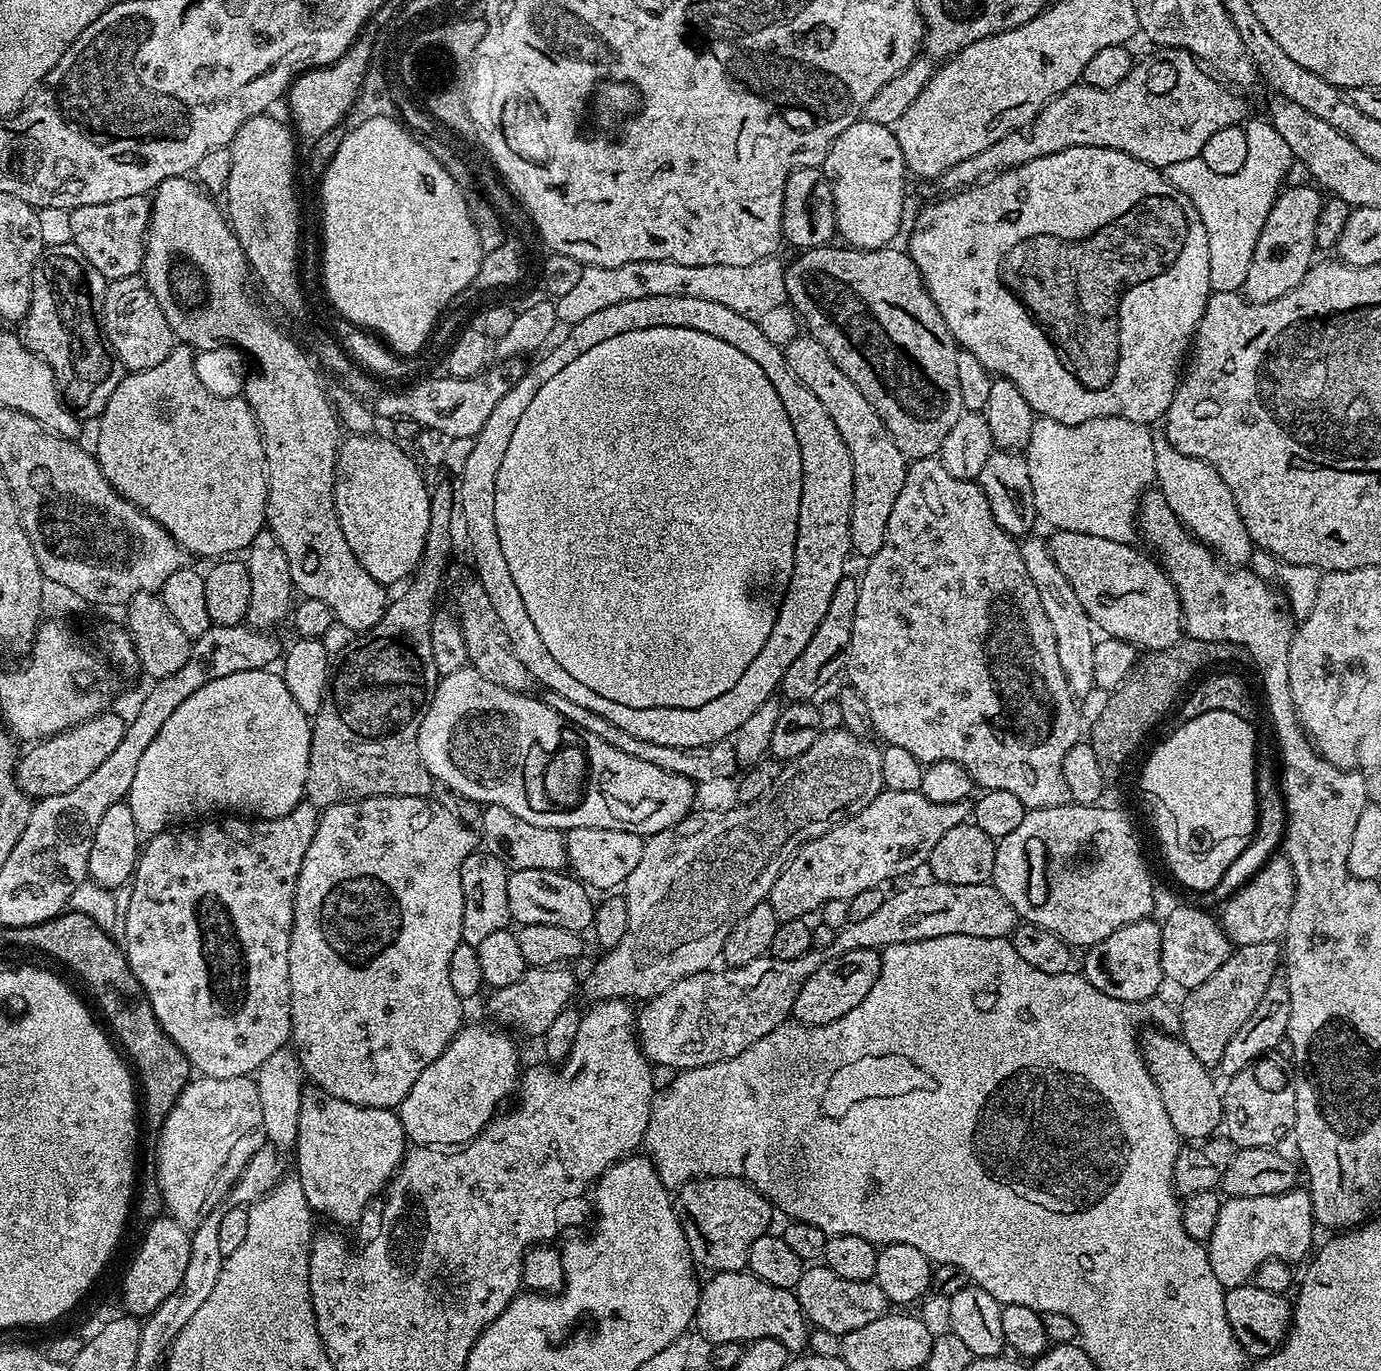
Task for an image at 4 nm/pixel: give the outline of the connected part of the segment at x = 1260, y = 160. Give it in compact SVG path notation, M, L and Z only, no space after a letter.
M1249 119L1243 125L1246 134L1246 163L1238 174L1214 174L1206 162L1202 162L1199 156L1190 158L1186 162L1174 162L1174 166L1166 166L1162 169L1164 176L1176 187L1179 192L1186 194L1190 202L1198 210L1202 218L1202 226L1206 226L1206 238L1210 242L1210 282L1212 292L1240 292L1246 282L1246 270L1252 261L1254 246L1258 242L1258 234L1262 234L1262 226L1266 226L1266 218L1270 214L1272 204L1282 191L1288 172L1293 163L1290 146L1286 146L1282 134L1274 130L1274 126L1267 119Z

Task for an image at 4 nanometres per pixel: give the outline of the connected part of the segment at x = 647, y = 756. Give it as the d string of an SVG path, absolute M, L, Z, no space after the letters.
M544 688L538 698L543 704L550 706L550 710L554 710L559 716L566 718L566 722L574 722L574 726L582 726L582 730L590 730L590 734L598 734L598 738L602 738L602 742L610 742L610 746L614 746L614 750L622 750L622 754L630 754L630 758L642 758L642 762L662 766L662 770L670 770L670 774L682 774L697 785L712 784L715 780L728 780L732 775L734 775L733 777L737 775L736 750L728 740L719 740L706 746L690 746L689 748L658 746L654 742L642 742L642 738L634 738L634 734L626 734L626 730L614 726L614 722L606 722L606 718L602 718L602 714L594 714L592 707L587 708L579 702L570 702L570 698L562 698L562 694L558 694L554 690Z

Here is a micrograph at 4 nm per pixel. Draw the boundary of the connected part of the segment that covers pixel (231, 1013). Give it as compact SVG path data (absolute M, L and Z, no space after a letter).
M301 802L290 810L290 814L279 816L273 820L261 820L259 818L212 818L209 824L200 824L197 828L188 828L192 826L180 826L175 830L158 832L147 837L146 843L141 847L136 861L136 870L130 881L130 906L126 914L122 917L122 930L124 928L124 940L122 947L124 953L128 956L130 970L134 970L134 978L142 982L146 994L150 998L150 1006L162 1026L166 1030L168 1037L179 1046L182 1054L186 1054L188 1063L200 1076L209 1076L210 1078L238 1078L239 1076L252 1076L257 1073L262 1062L269 1058L279 1048L285 1047L289 1043L292 1035L292 1015L290 1014L290 962L288 961L288 951L290 950L290 930L294 922L294 902L296 901L296 883L298 874L302 870L302 858L306 858L306 850L310 850L310 838L314 838L314 830L318 819L318 809L307 802Z

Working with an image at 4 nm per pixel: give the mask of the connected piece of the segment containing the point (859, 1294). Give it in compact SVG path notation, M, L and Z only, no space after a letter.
M823 1264L805 1267L794 1291L805 1316L813 1327L839 1336L874 1322L875 1318L884 1316L890 1306L888 1299L875 1281L855 1282L840 1278Z

